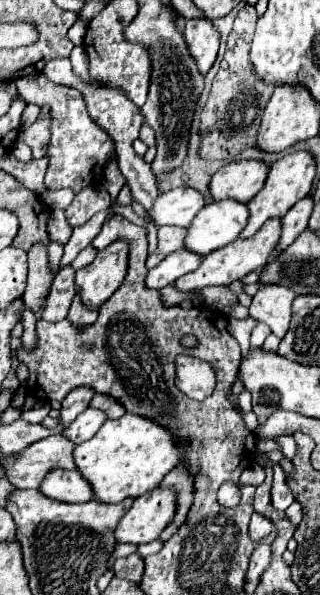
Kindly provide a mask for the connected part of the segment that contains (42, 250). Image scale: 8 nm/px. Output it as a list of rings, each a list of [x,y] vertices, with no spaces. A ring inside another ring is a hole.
[[[34,243],[32,251],[28,251],[28,285],[24,291],[24,303],[34,315],[40,315],[52,279],[54,271],[50,269],[46,243]]]

